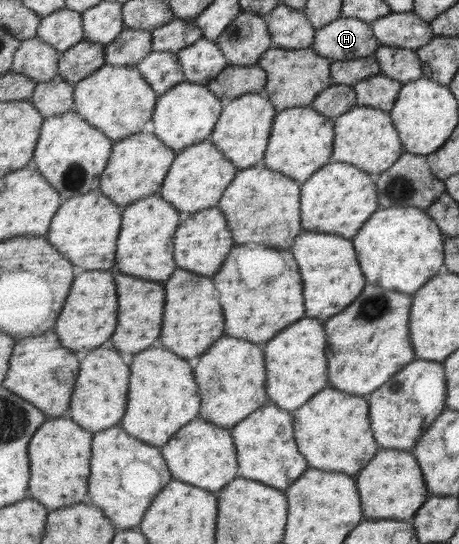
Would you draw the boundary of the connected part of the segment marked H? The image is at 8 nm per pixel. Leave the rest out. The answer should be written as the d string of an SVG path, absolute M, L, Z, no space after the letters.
M343 17L332 21L329 25L316 31L316 43L312 49L323 57L332 60L357 60L375 54L380 48L380 42L373 33L372 26L366 21L354 17Z

